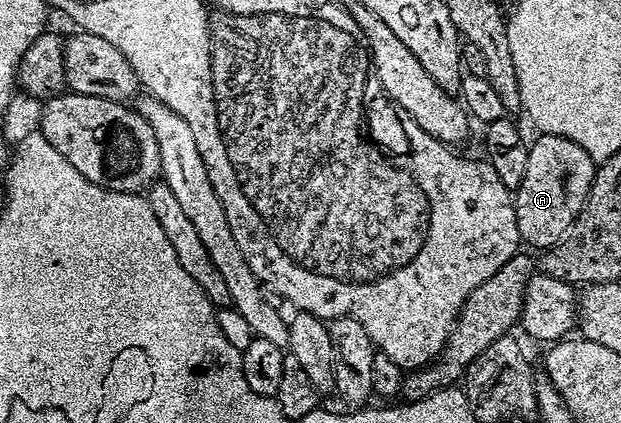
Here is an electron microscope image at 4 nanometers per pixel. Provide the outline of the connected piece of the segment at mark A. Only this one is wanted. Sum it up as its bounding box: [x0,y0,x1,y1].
[513,133,596,251]

